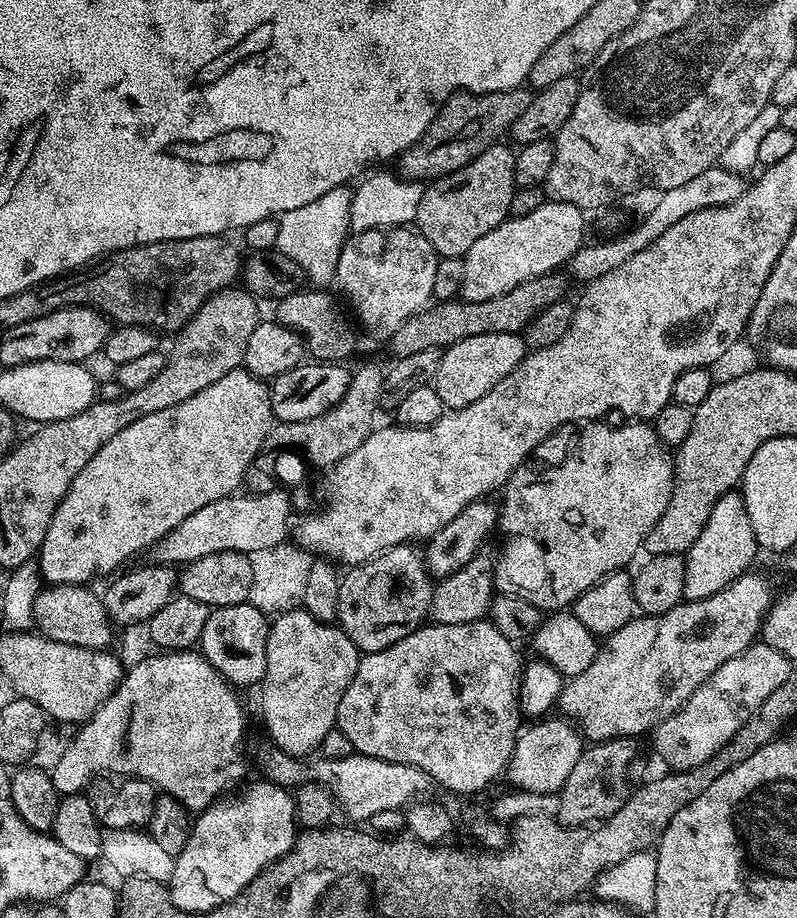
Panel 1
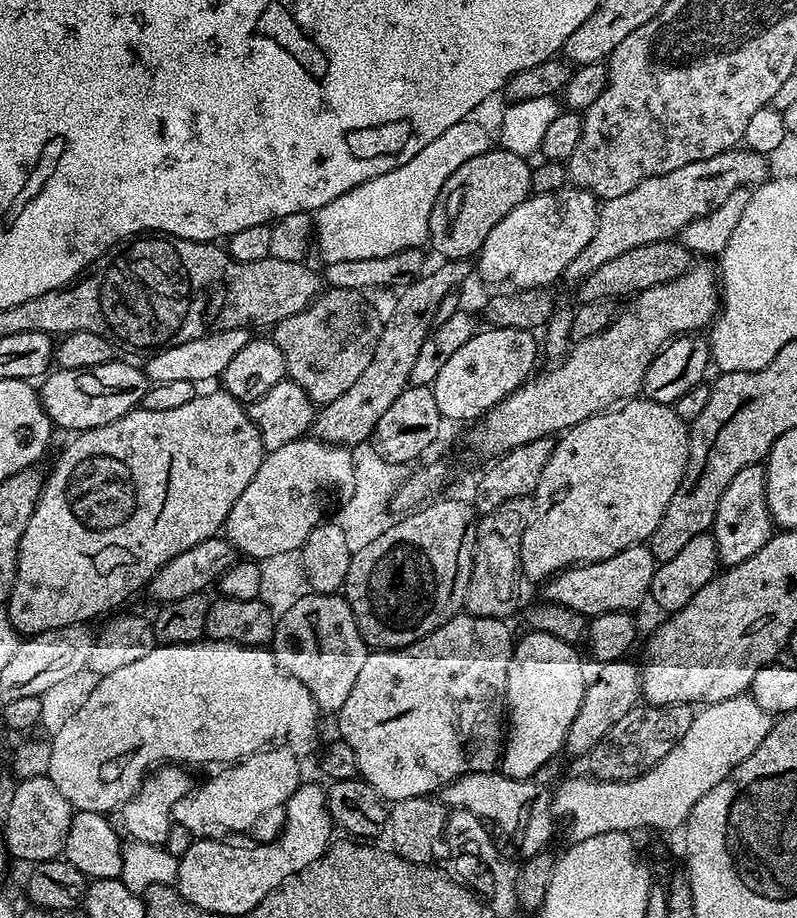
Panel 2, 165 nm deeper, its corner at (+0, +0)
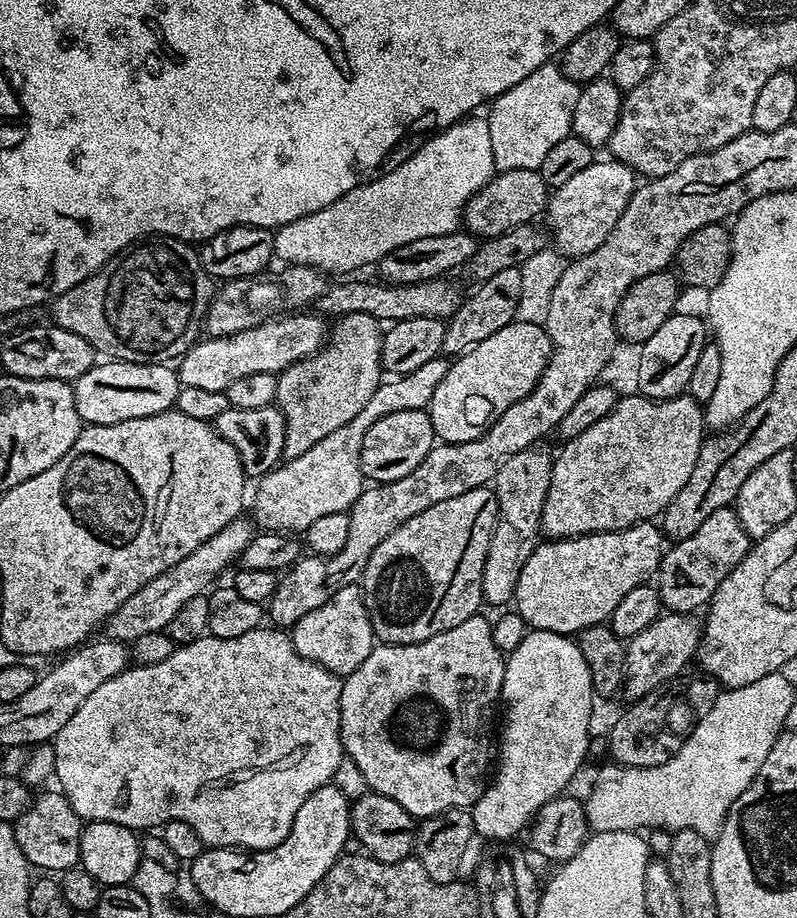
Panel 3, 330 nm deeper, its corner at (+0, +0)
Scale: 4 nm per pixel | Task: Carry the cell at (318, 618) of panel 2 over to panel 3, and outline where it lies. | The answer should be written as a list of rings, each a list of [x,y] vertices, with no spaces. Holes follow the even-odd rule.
[[[359,583],[342,586],[318,610],[310,610],[290,629],[294,650],[302,658],[320,664],[343,678],[349,676],[371,654],[374,647],[372,623],[364,605],[364,594]]]

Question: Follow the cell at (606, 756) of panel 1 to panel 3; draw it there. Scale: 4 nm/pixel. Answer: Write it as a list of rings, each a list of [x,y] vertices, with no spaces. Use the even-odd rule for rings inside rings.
[[[703,678],[704,680],[688,680],[685,684],[677,683],[675,686],[664,686],[647,692],[638,700],[631,701],[628,709],[617,718],[608,732],[608,748],[612,751],[611,759],[615,763],[626,768],[649,768],[650,766],[662,766],[662,762],[670,762],[674,754],[686,742],[688,735],[692,733],[692,727],[696,725],[698,717],[710,706],[714,706],[717,696],[722,688],[715,680]]]

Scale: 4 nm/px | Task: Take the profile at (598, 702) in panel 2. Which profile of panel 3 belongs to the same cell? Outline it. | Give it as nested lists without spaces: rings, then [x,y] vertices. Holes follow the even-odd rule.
[[[665,611],[657,620],[650,622],[650,626],[646,626],[646,630],[642,630],[638,634],[631,636],[626,644],[627,664],[625,666],[622,687],[625,693],[628,691],[627,699],[629,701],[638,700],[647,694],[647,692],[652,692],[655,688],[675,681],[677,679],[675,676],[678,675],[691,660],[693,663],[694,657],[700,651],[701,639],[702,620],[699,615],[669,611]]]

